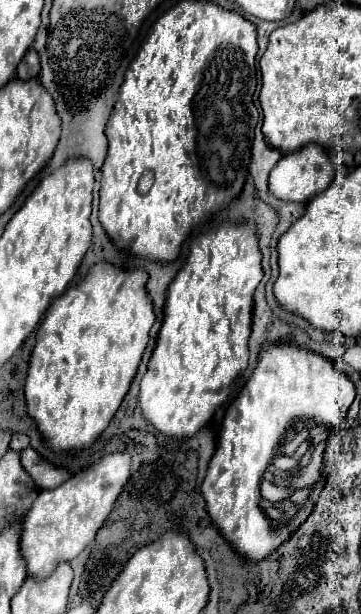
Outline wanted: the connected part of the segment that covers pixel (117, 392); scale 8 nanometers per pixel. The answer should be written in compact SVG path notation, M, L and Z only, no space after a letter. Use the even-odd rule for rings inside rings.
M107 261L95 263L83 281L67 289L47 309L31 353L25 383L27 411L37 421L39 431L53 451L89 447L109 425L137 373L147 347L149 329L155 323L151 299L147 295L145 269L119 269Z

